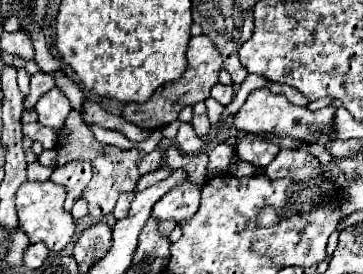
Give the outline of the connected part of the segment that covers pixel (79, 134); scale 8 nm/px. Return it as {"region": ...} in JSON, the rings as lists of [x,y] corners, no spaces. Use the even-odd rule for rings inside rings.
{"region":[[[72,110],[72,112],[68,114],[68,118],[66,118],[66,130],[68,130],[66,136],[60,136],[60,138],[58,138],[54,150],[60,152],[60,148],[70,148],[68,154],[64,152],[64,162],[66,162],[66,160],[88,160],[88,162],[92,164],[94,176],[92,176],[90,184],[84,188],[82,198],[90,204],[90,212],[88,212],[90,216],[94,216],[94,218],[106,216],[106,214],[110,214],[110,212],[114,210],[116,198],[118,198],[122,192],[130,192],[130,190],[136,186],[136,180],[138,180],[138,176],[140,176],[136,164],[138,164],[140,156],[144,156],[144,152],[142,152],[142,150],[136,150],[136,148],[132,148],[132,150],[122,150],[122,148],[118,148],[118,146],[100,144],[100,142],[92,136],[92,132],[88,130],[88,126],[84,124],[82,114],[76,112],[76,110]]]}

